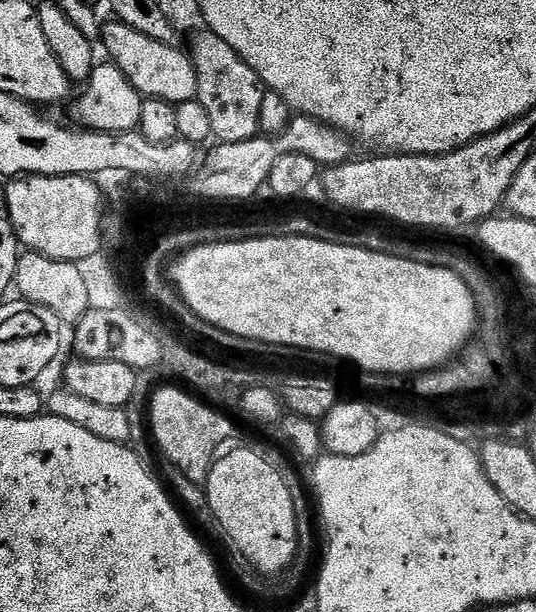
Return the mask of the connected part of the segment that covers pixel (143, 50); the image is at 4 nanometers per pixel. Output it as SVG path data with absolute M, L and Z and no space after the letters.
M118 20L104 21L101 26L101 46L107 49L106 57L114 62L121 72L125 72L125 80L137 88L144 99L156 98L172 104L193 102L197 98L197 72L190 53L179 46L161 44L161 40L153 40L149 36L141 36L137 28L129 28Z

